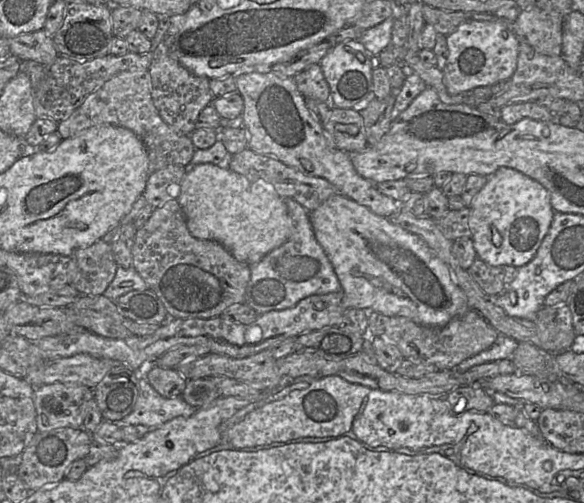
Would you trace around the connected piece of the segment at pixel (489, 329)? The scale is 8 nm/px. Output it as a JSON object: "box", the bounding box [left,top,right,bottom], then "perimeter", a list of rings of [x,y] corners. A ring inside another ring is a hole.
{"box":[369,309,499,370],"perimeter":[[[470,309],[443,326],[424,326],[402,316],[389,316],[379,311],[369,313],[369,331],[394,343],[404,358],[423,359],[439,370],[451,370],[462,361],[489,349],[499,334],[476,310]]]}

